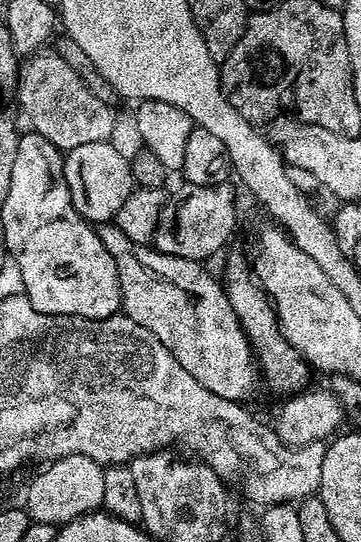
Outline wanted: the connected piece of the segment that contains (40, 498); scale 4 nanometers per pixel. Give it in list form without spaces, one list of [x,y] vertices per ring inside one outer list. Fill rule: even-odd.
[[[72,454],[51,460],[43,468],[46,469],[31,482],[24,501],[26,512],[33,523],[61,526],[102,508],[106,473],[103,465],[92,462],[92,458],[84,458],[82,454]]]

